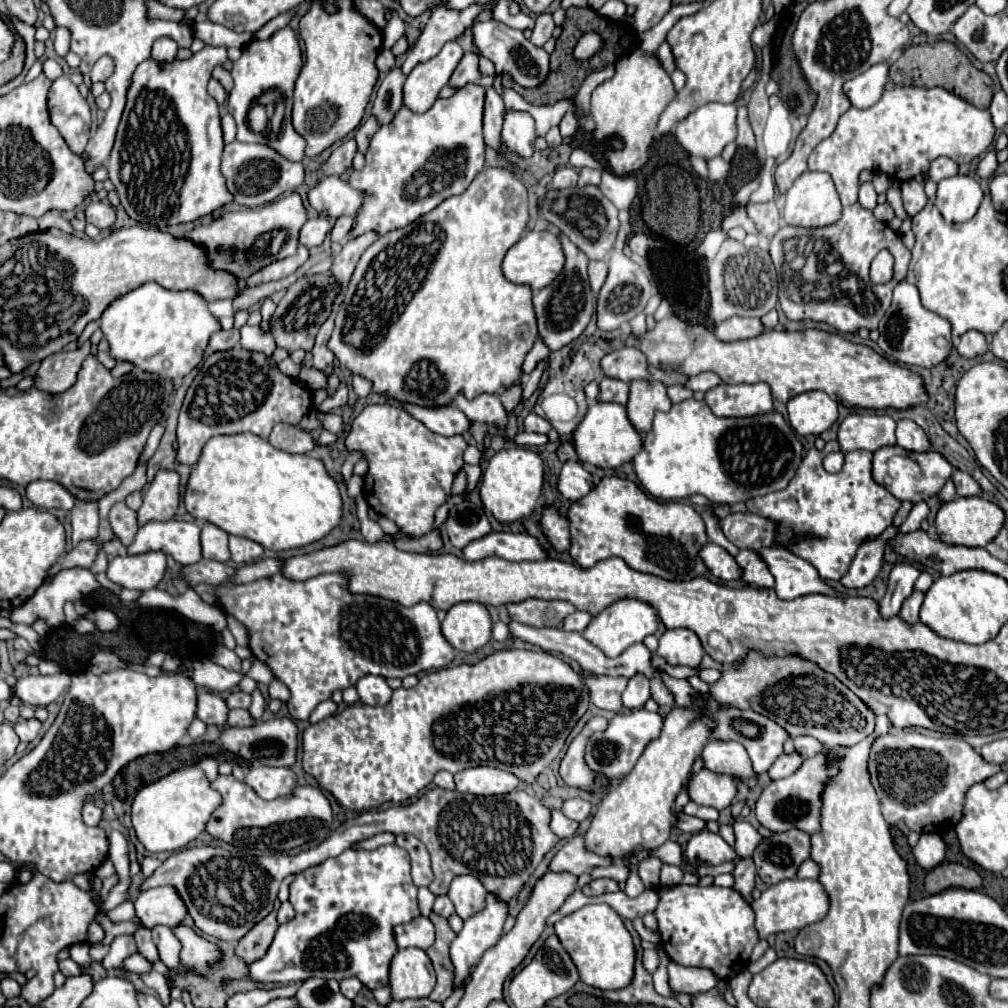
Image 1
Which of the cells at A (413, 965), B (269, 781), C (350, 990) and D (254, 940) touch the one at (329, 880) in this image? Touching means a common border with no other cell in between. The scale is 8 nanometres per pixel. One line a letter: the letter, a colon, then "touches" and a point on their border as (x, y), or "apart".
A: touches (388, 966)
B: apart
C: touches (355, 977)
D: touches (267, 948)

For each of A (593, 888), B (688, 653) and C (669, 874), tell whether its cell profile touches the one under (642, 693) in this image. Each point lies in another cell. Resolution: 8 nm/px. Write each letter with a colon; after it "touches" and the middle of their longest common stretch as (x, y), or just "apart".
A: apart
B: apart
C: apart

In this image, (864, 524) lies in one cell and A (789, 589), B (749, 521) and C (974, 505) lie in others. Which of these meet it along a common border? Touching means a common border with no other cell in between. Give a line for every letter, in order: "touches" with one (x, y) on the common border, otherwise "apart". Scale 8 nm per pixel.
A: touches (803, 559)
B: touches (767, 519)
C: apart

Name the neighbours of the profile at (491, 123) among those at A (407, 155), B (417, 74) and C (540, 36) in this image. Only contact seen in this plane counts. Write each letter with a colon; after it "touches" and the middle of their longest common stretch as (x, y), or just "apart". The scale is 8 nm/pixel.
A: touches (482, 119)
B: apart
C: apart

